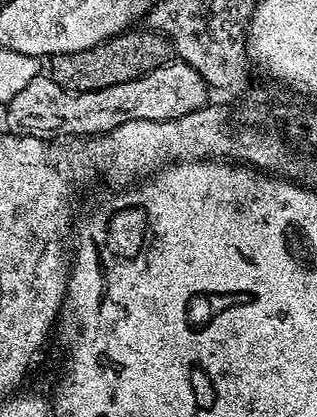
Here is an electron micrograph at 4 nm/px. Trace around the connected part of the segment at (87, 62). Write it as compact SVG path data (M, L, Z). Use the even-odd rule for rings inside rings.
M137 28L132 32L109 38L83 52L52 55L47 62L47 77L55 80L59 88L70 90L72 94L99 92L99 88L111 88L111 84L127 84L127 80L141 78L155 68L166 66L167 63L174 61L174 58L173 45L162 34Z

